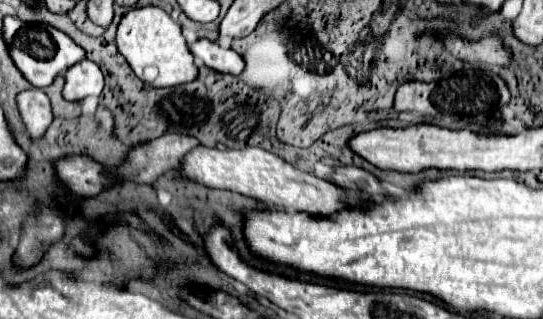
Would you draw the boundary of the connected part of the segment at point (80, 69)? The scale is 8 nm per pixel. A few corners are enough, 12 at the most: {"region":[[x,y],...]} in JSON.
{"region":[[83,58],[65,72],[65,100],[99,96],[103,72]]}

